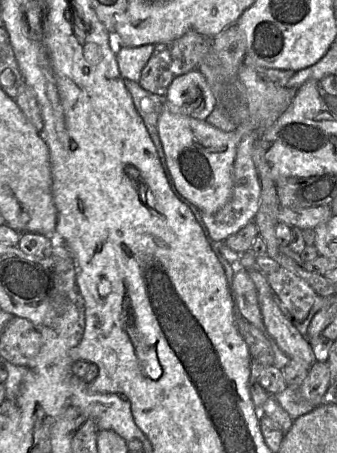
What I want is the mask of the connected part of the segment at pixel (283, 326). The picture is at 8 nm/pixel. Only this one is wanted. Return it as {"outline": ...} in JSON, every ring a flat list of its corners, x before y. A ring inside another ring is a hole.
{"outline":[[247,270,258,295,258,304,266,333,290,360,299,359,312,366,315,356,309,339,302,336,292,323,283,315,276,304,276,295,260,271]]}

